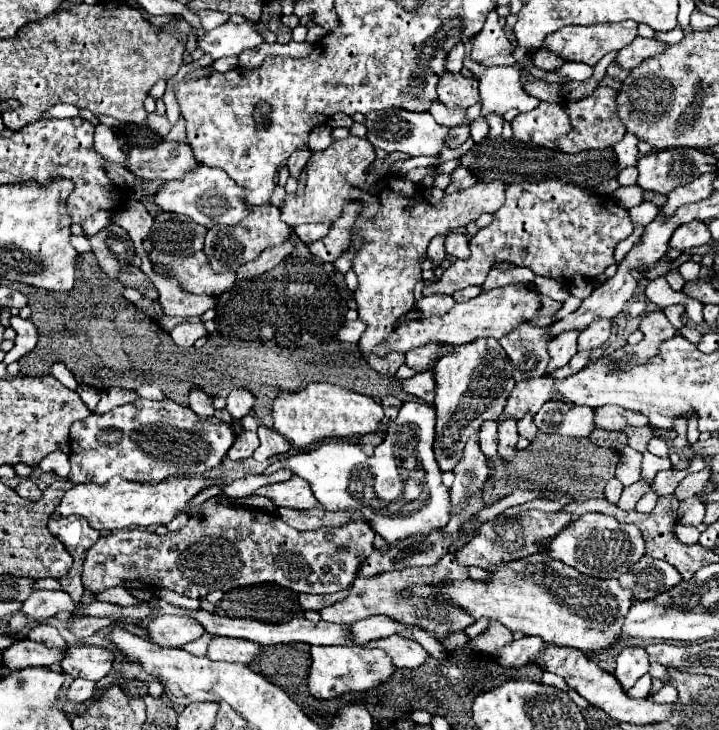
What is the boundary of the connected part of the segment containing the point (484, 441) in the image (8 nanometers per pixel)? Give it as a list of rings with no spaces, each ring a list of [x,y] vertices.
[[[483,421],[479,429],[479,445],[487,457],[497,455],[497,423],[495,421]]]

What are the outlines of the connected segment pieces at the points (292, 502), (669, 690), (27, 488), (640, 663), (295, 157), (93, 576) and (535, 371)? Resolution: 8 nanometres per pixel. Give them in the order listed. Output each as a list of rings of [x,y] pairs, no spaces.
[[[293,475],[289,481],[261,487],[257,495],[273,499],[279,507],[295,507],[295,509],[321,507],[319,501],[315,501],[315,495],[311,493],[311,487],[307,485],[307,481],[303,481],[297,475]]]
[[[665,684],[657,693],[650,695],[656,703],[674,703],[678,699],[678,692],[672,685]]]
[[[19,477],[19,483],[17,483],[15,491],[17,491],[21,497],[25,497],[25,499],[33,499],[33,501],[41,497],[39,487],[37,487],[37,485],[33,483],[33,479],[29,479],[29,477]]]
[[[625,647],[617,657],[615,677],[623,685],[623,689],[631,689],[635,681],[649,671],[649,657],[643,647]]]
[[[305,147],[305,149],[295,151],[295,153],[289,157],[287,167],[289,167],[289,171],[291,171],[293,177],[299,177],[299,173],[301,173],[301,169],[303,169],[303,165],[305,165],[305,161],[307,161],[309,155],[311,155],[311,149]]]
[[[223,493],[209,497],[201,505],[201,515],[193,515],[189,523],[167,535],[157,535],[145,529],[125,529],[111,535],[103,535],[89,551],[83,563],[83,587],[91,593],[103,593],[109,587],[125,587],[131,581],[139,581],[141,585],[153,589],[171,589],[179,595],[187,595],[193,599],[203,599],[211,591],[231,591],[235,587],[255,585],[255,583],[277,583],[295,593],[335,593],[341,589],[349,589],[357,567],[361,561],[373,551],[375,531],[359,521],[347,523],[341,529],[333,529],[331,533],[303,533],[289,527],[281,517],[267,515],[259,509],[241,507],[223,503]]]
[[[523,323],[499,341],[513,363],[515,381],[545,375],[549,365],[547,347],[551,343],[551,337],[547,333],[549,327],[535,327]]]

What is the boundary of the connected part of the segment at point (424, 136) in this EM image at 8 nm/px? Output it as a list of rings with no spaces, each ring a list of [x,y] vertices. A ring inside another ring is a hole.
[[[383,109],[383,111],[375,111],[367,115],[367,139],[373,147],[379,147],[387,153],[391,151],[401,151],[407,153],[411,157],[435,157],[441,153],[441,149],[445,149],[445,141],[451,133],[451,127],[439,125],[433,115],[429,111],[423,113],[411,113],[407,109]]]

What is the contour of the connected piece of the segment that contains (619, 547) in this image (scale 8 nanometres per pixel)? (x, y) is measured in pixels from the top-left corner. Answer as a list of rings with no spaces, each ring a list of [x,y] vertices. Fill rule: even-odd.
[[[585,513],[571,521],[555,539],[549,541],[545,551],[553,559],[561,559],[563,563],[575,567],[579,573],[599,577],[599,579],[619,579],[627,569],[645,555],[647,541],[641,537],[635,525],[619,523],[611,515]]]

